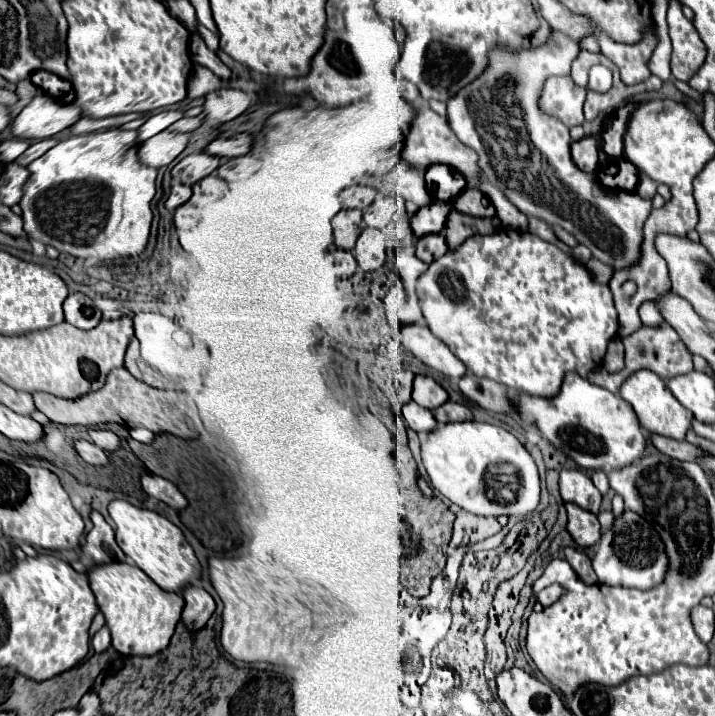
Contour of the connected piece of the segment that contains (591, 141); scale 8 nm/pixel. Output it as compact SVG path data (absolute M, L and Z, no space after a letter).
M584 137L578 143L572 143L572 161L574 165L584 171L584 173L592 173L598 165L598 153L600 153L600 145L596 137Z

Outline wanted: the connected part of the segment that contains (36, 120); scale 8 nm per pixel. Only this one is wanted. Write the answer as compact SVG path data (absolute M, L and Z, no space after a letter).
M46 93L36 95L12 121L12 133L20 139L38 141L48 139L62 129L72 127L80 119L80 109L74 105L60 105Z

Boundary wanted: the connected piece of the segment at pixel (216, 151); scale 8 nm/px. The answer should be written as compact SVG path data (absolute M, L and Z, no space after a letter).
M238 133L238 135L218 135L214 141L210 141L204 147L204 153L214 155L214 157L224 157L224 159L232 159L232 157L240 157L246 155L250 151L252 145L252 137L248 133Z

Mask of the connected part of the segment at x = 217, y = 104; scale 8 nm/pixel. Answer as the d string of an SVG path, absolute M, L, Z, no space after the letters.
M222 87L218 91L212 91L204 97L204 115L206 121L218 125L232 121L240 113L244 113L250 105L250 97L242 89L232 89L232 87Z

